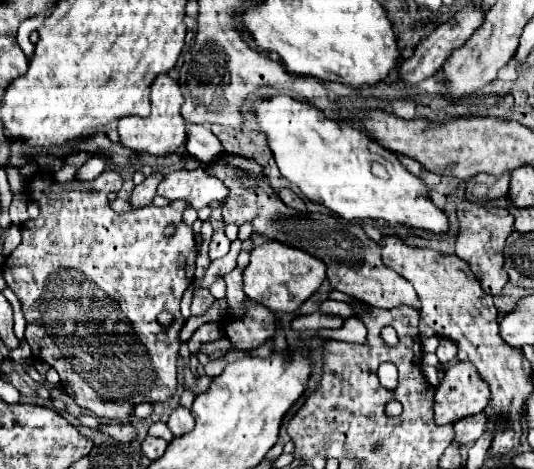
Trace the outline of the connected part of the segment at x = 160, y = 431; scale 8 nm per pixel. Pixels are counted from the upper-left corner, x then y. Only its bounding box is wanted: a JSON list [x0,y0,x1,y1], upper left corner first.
[148,421,173,442]

